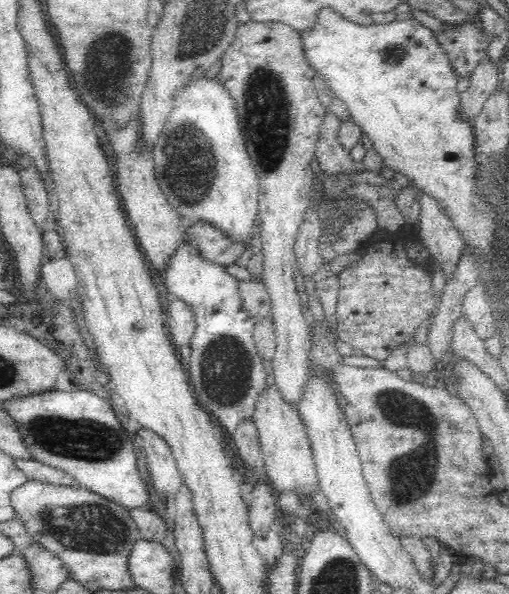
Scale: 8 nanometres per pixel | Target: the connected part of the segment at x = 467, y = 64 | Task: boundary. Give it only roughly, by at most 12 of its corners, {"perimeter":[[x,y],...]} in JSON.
{"perimeter":[[468,25],[436,33],[458,77],[470,74],[491,42]]}

